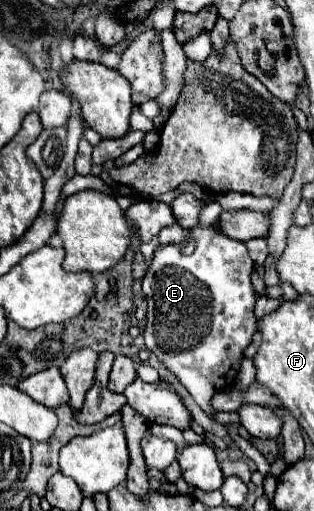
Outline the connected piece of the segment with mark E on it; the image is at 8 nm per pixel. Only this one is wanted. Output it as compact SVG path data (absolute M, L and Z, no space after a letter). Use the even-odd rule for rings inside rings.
M215 227L191 229L189 243L193 243L191 253L181 253L185 245L161 245L143 277L147 299L145 345L179 377L197 405L213 417L213 395L237 381L243 351L257 331L251 285L253 261L245 243L229 239Z

